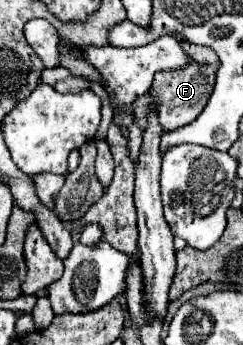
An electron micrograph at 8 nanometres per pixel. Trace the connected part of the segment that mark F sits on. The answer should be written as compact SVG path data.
M186 42L184 50L190 54L190 58L194 58L190 68L157 71L152 88L150 88L150 92L158 96L158 116L160 116L160 126L164 132L186 126L200 116L200 112L204 110L204 106L212 94L216 70L220 66L218 60L214 60L214 62L208 60L208 48L204 48L204 46L192 46L190 42Z

